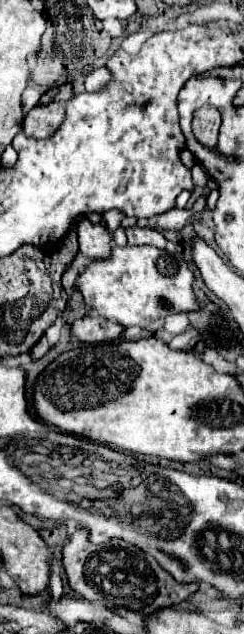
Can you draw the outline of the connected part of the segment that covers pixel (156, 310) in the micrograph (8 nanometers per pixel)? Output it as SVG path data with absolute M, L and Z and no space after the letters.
M114 245L110 257L94 259L86 271L78 275L76 287L82 293L84 303L108 321L116 321L124 327L138 325L154 333L162 327L166 315L194 311L198 307L192 293L192 281L194 273L186 267L186 263L168 255L164 249Z

